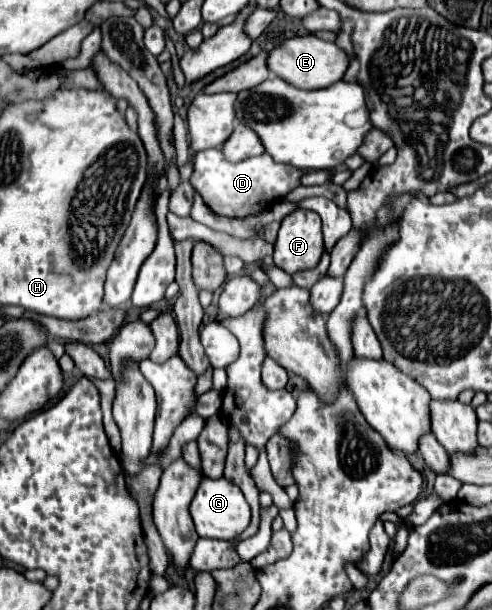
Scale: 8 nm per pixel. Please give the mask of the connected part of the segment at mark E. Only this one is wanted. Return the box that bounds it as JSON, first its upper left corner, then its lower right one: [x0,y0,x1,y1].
[267,35,349,89]

